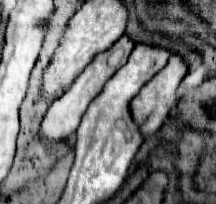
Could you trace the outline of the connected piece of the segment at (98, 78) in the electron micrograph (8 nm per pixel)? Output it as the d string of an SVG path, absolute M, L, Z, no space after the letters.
M124 34L124 38L118 38L118 42L114 42L108 50L104 50L104 54L98 54L98 56L84 68L84 72L74 80L72 88L70 88L64 96L60 96L60 98L48 108L48 112L46 112L44 122L42 122L42 134L44 134L48 140L62 140L62 138L66 138L66 136L70 136L70 134L76 132L76 128L78 128L78 124L80 124L80 118L82 118L82 114L86 112L88 104L100 94L100 90L104 88L106 80L128 60L132 48L134 48L134 40Z

